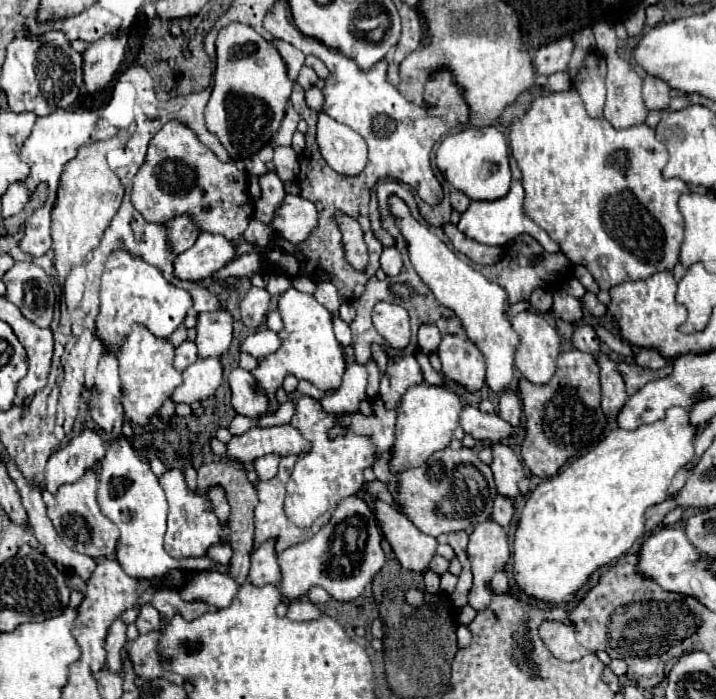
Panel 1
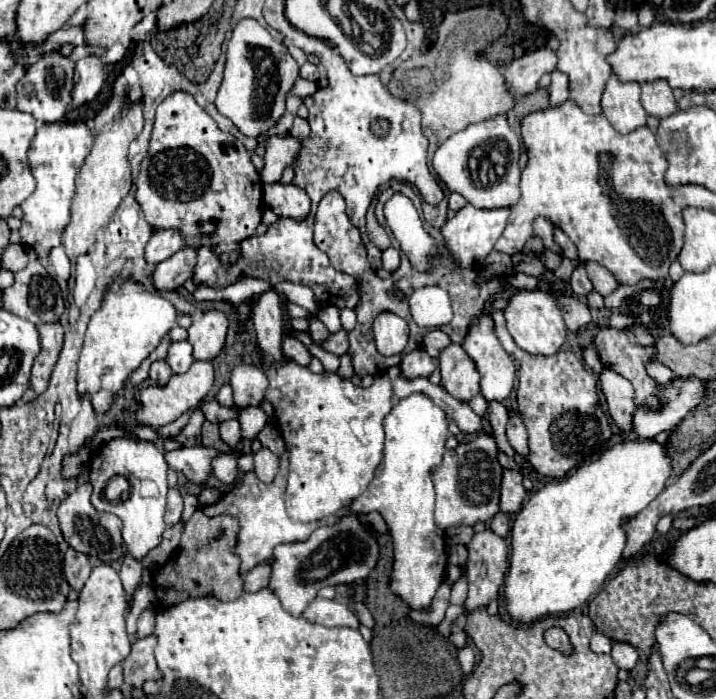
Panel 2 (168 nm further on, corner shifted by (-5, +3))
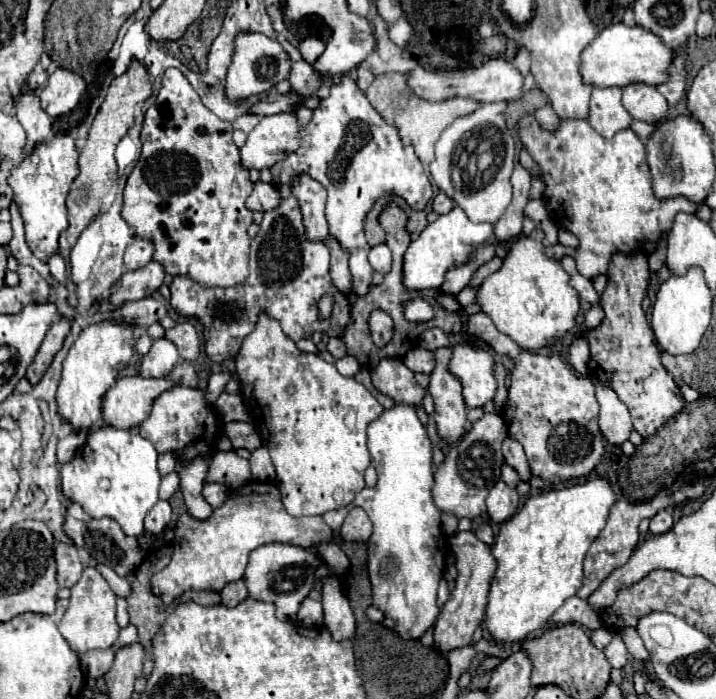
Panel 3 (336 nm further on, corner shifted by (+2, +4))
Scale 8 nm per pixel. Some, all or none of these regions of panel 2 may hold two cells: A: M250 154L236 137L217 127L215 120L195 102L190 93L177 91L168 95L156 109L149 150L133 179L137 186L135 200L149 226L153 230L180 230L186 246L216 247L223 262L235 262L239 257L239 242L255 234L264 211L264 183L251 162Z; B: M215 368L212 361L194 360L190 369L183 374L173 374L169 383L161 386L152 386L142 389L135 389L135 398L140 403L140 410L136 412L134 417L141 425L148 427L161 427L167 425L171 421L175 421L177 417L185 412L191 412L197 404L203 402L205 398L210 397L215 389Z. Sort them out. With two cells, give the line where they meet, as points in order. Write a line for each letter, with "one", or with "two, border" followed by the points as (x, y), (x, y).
A: one
B: one

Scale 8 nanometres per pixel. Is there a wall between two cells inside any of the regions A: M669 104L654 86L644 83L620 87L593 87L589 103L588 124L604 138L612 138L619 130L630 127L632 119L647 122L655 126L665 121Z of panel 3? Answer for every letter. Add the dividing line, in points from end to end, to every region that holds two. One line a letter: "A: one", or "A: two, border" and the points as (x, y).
A: two, border (621, 89), (621, 104), (632, 118)

